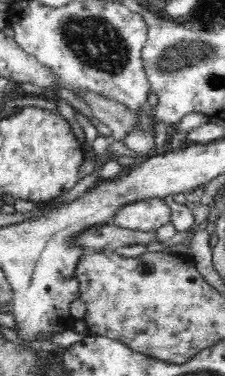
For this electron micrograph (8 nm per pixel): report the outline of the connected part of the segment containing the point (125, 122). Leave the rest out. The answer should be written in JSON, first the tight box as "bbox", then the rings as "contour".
{"bbox":[77,92,138,141],"contour":[[[83,92],[77,95],[89,105],[93,116],[112,130],[111,140],[122,141],[138,122],[138,113],[130,113],[120,102],[98,93]]]}

